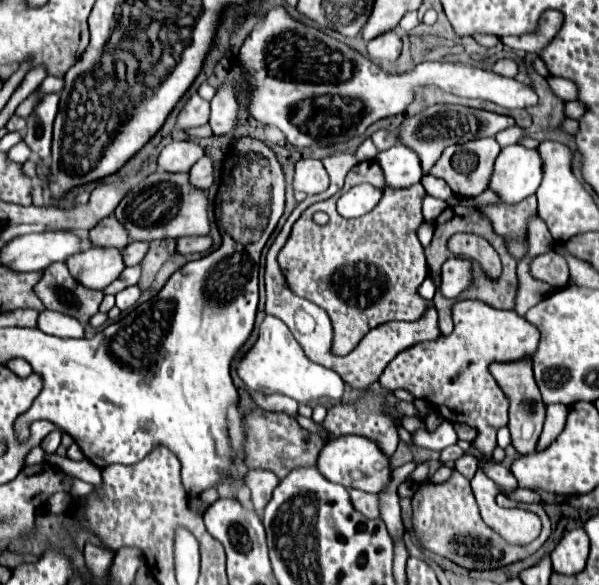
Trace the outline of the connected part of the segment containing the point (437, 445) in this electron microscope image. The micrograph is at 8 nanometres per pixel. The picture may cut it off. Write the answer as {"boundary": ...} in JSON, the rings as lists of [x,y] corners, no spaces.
{"boundary":[[[444,420],[434,432],[416,432],[412,434],[412,438],[416,446],[426,446],[430,450],[444,450],[458,442],[456,430],[448,420]]]}

